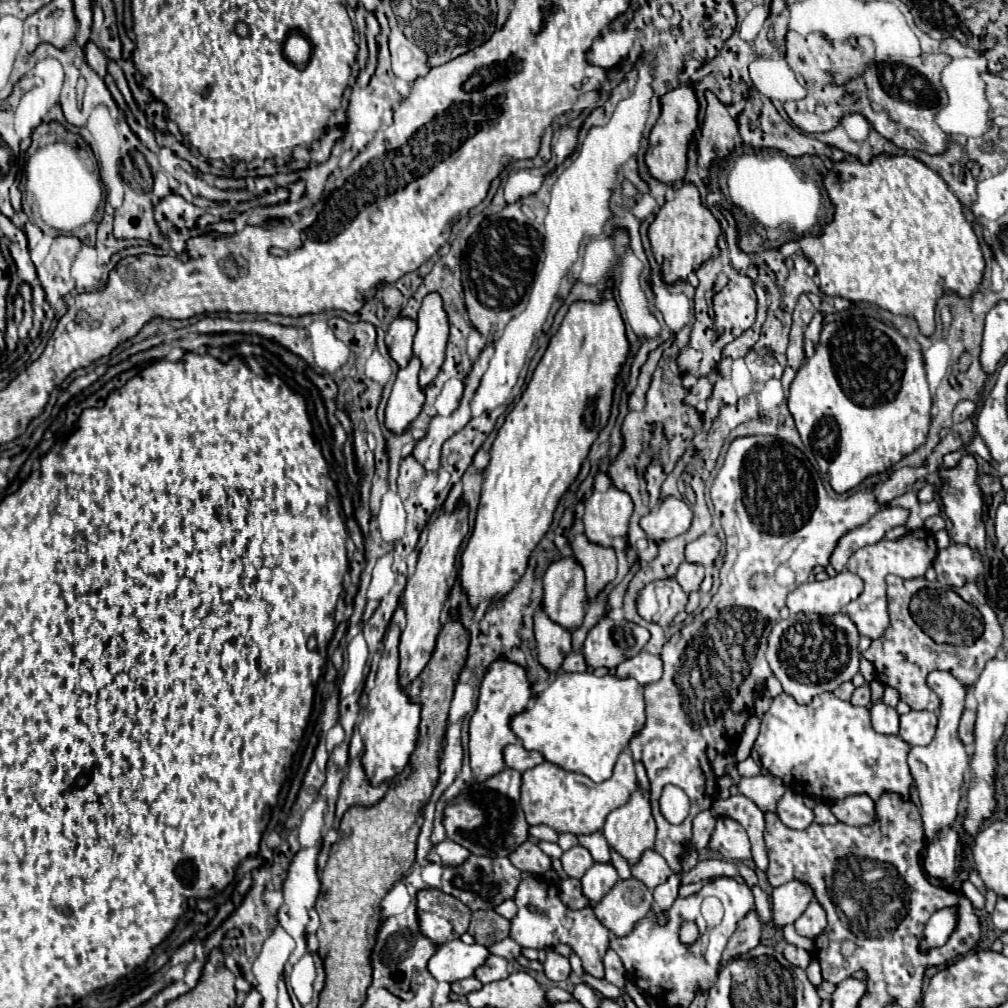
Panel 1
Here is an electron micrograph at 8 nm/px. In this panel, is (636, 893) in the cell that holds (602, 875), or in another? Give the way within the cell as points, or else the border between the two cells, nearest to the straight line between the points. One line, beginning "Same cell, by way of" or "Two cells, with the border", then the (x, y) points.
Two cells, with the border (593, 907), (620, 880)

